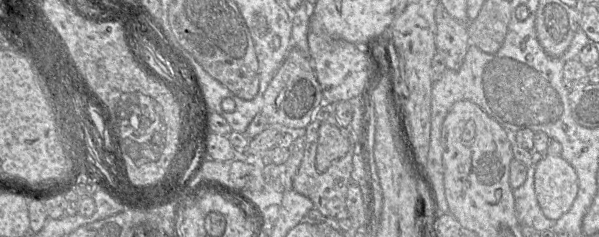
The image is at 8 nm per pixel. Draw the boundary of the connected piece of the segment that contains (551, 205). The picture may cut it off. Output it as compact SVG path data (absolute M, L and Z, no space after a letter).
M545 154L536 165L534 189L544 215L558 220L572 206L578 193L575 169L560 155Z

